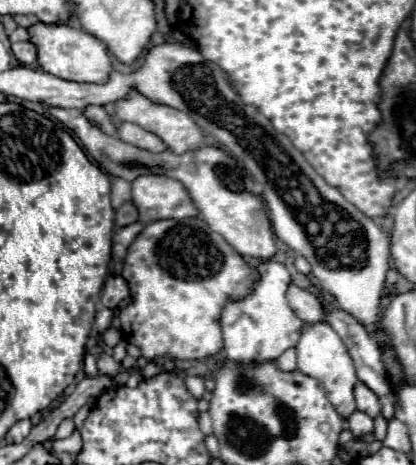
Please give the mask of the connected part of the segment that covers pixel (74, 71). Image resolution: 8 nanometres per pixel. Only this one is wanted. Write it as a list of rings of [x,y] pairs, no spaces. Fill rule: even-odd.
[[[41,22],[31,26],[29,32],[31,32],[31,42],[37,44],[39,64],[45,72],[73,82],[93,82],[93,84],[107,82],[113,70],[111,58],[105,44],[97,40],[93,34],[71,28],[69,24],[41,24]]]

